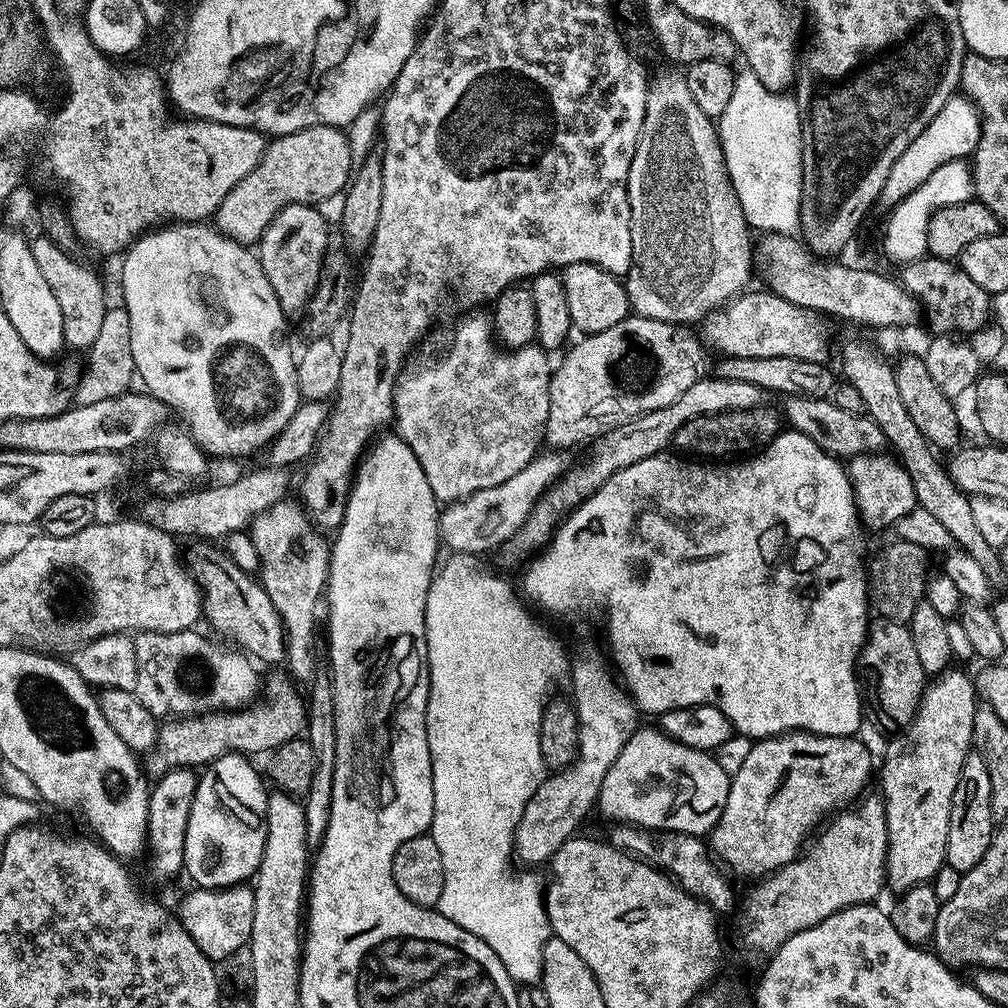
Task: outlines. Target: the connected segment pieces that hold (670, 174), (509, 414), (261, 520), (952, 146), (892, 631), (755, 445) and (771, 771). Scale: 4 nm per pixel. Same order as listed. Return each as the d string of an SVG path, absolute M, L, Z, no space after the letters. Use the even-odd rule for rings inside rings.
M672 71L676 72L664 72L649 83L640 141L628 175L632 265L626 287L635 315L692 326L688 324L703 321L749 287L748 279L754 276L754 236L728 177L717 125L694 102L684 72Z
M472 312L469 316L461 318L460 325L457 326L456 333L453 334L452 341L449 342L441 360L436 360L433 364L424 364L421 368L409 367L397 379L396 389L392 395L395 431L408 443L410 450L414 450L414 458L418 458L422 471L426 474L426 482L430 482L430 490L434 490L436 499L441 505L447 506L455 500L464 500L478 490L490 490L490 486L498 486L498 482L506 482L506 478L514 478L514 474L518 474L518 470L522 470L522 466L529 464L541 451L550 406L550 382L554 371L553 365L551 363L548 365L548 360L550 360L549 353L535 343L526 344L523 348L505 350L493 333L489 313Z
M296 498L280 500L255 516L250 525L250 535L260 559L259 582L282 618L287 671L293 681L311 681L318 667L316 607L319 604L321 607L328 582L329 541L320 537L323 535L312 523L303 503Z
M952 95L946 102L946 106L942 106L942 110L938 110L938 114L934 114L934 118L930 118L926 130L922 130L922 134L918 134L918 138L914 138L914 142L910 142L910 146L906 146L906 150L902 150L902 154L898 154L898 162L894 162L894 166L890 166L886 186L882 186L880 191L879 203L887 204L887 206L896 205L908 194L913 193L918 186L921 186L922 182L925 182L926 178L940 166L951 160L971 157L972 153L976 151L979 141L980 112L967 96Z
M881 618L869 623L864 647L860 649L858 680L861 685L868 684L866 700L872 703L878 719L892 719L899 726L911 724L924 694L926 673L922 670L922 662L918 662L912 629L908 624Z
M761 406L741 412L719 412L716 416L694 418L678 429L672 444L677 453L692 458L736 458L741 454L752 454L767 448L781 430L781 413L777 409L775 412L772 408Z
M783 732L780 736L767 736L764 740L755 741L751 746L753 748L745 754L740 769L731 773L726 806L722 806L722 814L710 833L710 851L717 861L723 862L733 873L736 871L740 876L759 877L785 868L791 860L801 855L806 841L821 821L863 797L868 779L871 776L873 779L874 764L872 768L872 756L867 746L860 738L850 736Z

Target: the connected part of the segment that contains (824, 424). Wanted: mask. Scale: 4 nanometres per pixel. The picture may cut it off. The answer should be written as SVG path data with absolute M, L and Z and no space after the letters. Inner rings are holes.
M789 395L783 402L782 416L793 429L806 434L819 448L837 458L851 458L876 454L885 447L886 439L878 425L867 414L850 414L831 399L807 399ZM882 447L883 448L880 448Z

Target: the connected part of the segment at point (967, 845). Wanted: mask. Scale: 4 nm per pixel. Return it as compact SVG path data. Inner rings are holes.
M969 752L954 790L954 802L950 806L950 834L946 834L947 867L961 874L978 866L982 854L990 850L994 831L994 813L990 802L990 774L986 771L986 762L982 762L979 752Z

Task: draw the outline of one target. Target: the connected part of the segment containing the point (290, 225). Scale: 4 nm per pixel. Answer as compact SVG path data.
M291 204L283 208L260 235L260 265L266 279L270 281L270 286L274 286L274 294L282 306L285 317L303 317L308 305L312 303L312 296L320 285L322 273L326 268L326 257L329 255L328 231L330 225L323 220L316 206Z

